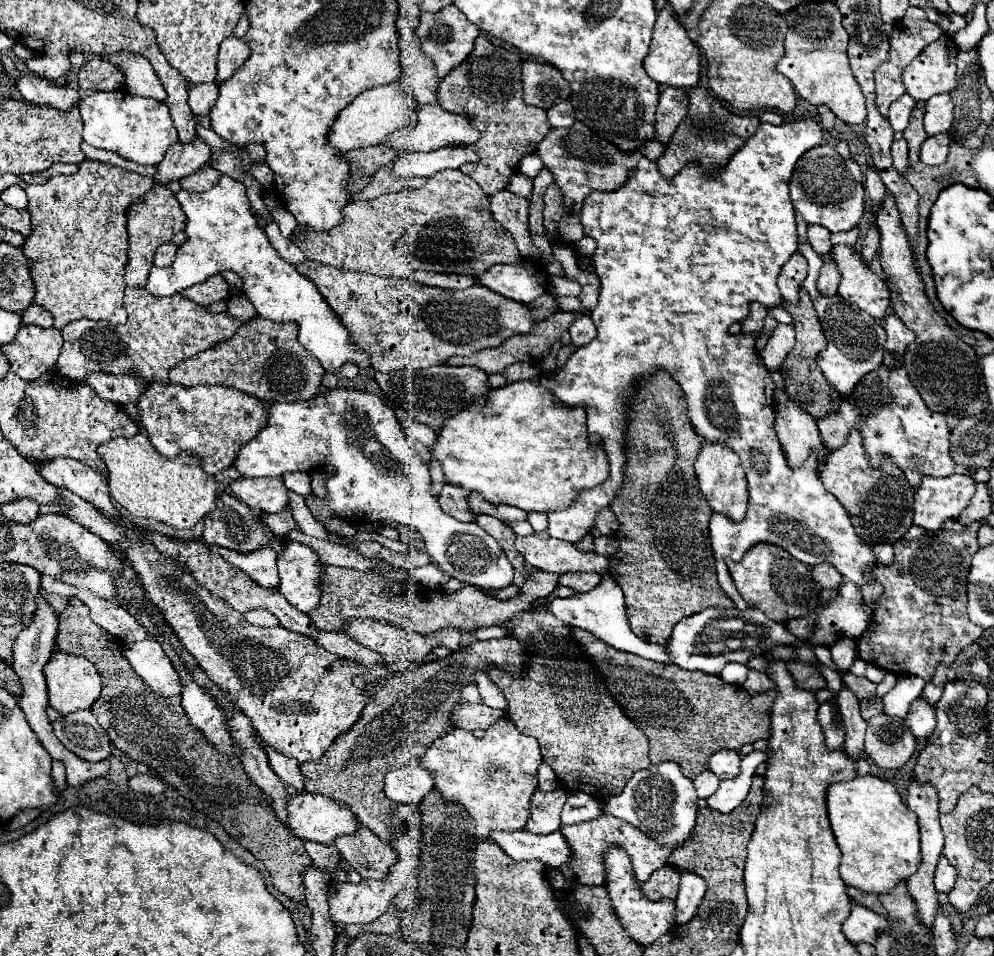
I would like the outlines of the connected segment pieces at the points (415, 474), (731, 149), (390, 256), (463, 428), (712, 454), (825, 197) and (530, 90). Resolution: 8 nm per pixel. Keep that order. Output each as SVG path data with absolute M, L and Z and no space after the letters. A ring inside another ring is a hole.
M334 388L326 396L314 396L308 402L274 403L266 428L240 450L234 466L248 478L233 480L230 493L258 512L282 512L290 508L283 479L274 476L334 466L336 474L330 474L326 480L328 500L318 500L314 494L306 500L318 522L328 518L364 518L368 522L404 524L422 534L426 552L448 576L490 590L506 588L512 582L514 568L500 544L476 522L460 522L440 508L438 498L432 494L428 464L406 442L392 408L378 396Z
M692 88L690 92L690 106L686 120L676 128L672 134L666 152L658 158L658 170L662 176L672 178L682 170L688 162L700 162L708 170L718 170L726 160L756 132L760 120L758 116L738 116L726 110L720 100L716 100L708 90L704 88Z
M442 170L430 176L420 188L404 188L368 202L350 202L344 208L344 222L340 226L328 232L308 232L306 236L308 238L296 242L306 258L342 270L390 278L410 278L416 270L478 276L494 264L516 264L522 260L512 236L494 220L490 212L490 198L460 170Z
M514 382L514 384L506 384L502 388L496 388L492 392L488 392L486 396L488 400L482 404L482 400L478 398L468 410L462 410L460 414L456 414L454 418L446 420L444 428L438 432L436 444L432 448L432 456L436 460L442 462L442 470L446 476L446 482L450 484L458 484L468 492L478 492L482 494L486 500L490 500L492 504L510 504L516 508L522 508L526 512L548 512L548 510L562 510L568 508L574 498L578 496L580 490L584 488L594 488L596 484L604 482L608 476L608 458L606 452L602 448L602 444L590 444L588 434L586 434L586 410L582 406L566 406L562 402L558 402L558 398L554 398L554 394L544 388L542 384L534 384L534 382Z
M704 442L694 466L696 466L700 490L702 490L704 498L708 500L710 508L714 512L726 514L732 520L742 520L746 514L746 506L748 506L748 488L746 488L746 476L744 476L744 468L740 464L738 454L734 454L724 444Z
M816 146L808 150L796 164L792 180L790 180L790 196L798 214L804 216L808 224L820 224L830 232L848 232L852 230L862 214L864 214L864 184L862 184L862 170L854 160L844 160L832 146Z
M534 60L524 62L522 66L524 82L524 102L538 108L552 108L554 104L570 96L570 86L556 66L540 64Z

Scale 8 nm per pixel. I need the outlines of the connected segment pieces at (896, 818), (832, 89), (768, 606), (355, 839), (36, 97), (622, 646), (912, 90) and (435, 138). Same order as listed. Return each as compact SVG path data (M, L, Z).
M872 774L856 776L850 782L836 782L828 788L828 816L832 822L832 830L836 836L836 844L842 852L840 860L840 878L862 892L868 894L886 894L896 888L896 884L906 882L922 862L920 856L920 832L914 812L902 802L898 790Z
M808 2L784 16L788 22L788 34L784 40L786 56L778 64L778 72L784 74L796 92L814 106L828 106L836 118L846 124L862 124L866 120L864 94L850 70L848 62L848 34L842 26L842 16L832 2Z
M754 544L740 562L724 562L748 608L758 608L780 624L790 618L808 616L820 602L820 588L818 582L810 576L810 566L792 558L786 550L774 544Z
M366 826L358 828L356 836L340 836L334 844L350 868L354 868L362 878L386 880L390 866L396 864L398 854L388 842L380 840Z
M34 74L22 76L18 80L16 88L24 96L24 100L40 104L40 106L50 106L60 112L68 112L70 108L78 106L78 102L80 102L78 90L74 90L70 86L56 86Z
M602 574L600 584L596 588L592 588L590 592L572 594L568 598L554 598L554 602L550 604L550 612L554 612L558 616L558 620L562 620L564 624L588 630L588 632L592 632L594 636L598 636L600 640L604 640L606 644L610 644L610 646L614 646L618 650L632 652L636 656L642 656L646 660L654 660L654 662L660 662L660 664L672 664L672 660L670 660L670 656L668 656L664 646L646 642L646 640L638 638L630 630L628 618L626 618L626 612L624 612L622 588L608 574Z
M940 36L926 46L902 72L906 92L916 102L926 102L934 94L954 90L958 52L950 36Z
M426 104L418 106L418 126L416 128L402 128L388 138L388 146L398 150L412 150L412 152L430 152L446 146L460 146L460 144L474 144L480 140L480 132L470 126L466 116L452 114L444 110L440 104Z

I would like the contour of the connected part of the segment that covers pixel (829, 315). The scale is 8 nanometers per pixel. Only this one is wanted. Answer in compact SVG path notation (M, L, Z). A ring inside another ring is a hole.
M800 242L798 252L808 260L808 278L804 280L802 286L810 294L810 300L812 300L816 312L818 312L824 336L828 340L826 350L818 354L818 366L822 368L826 380L838 392L848 396L848 394L852 394L854 386L862 380L864 374L880 368L882 354L884 354L882 348L884 348L884 342L886 342L886 332L874 318L870 318L860 308L848 304L840 296L822 296L820 292L816 292L816 278L818 278L818 270L822 268L824 260L812 250L812 246L808 242Z

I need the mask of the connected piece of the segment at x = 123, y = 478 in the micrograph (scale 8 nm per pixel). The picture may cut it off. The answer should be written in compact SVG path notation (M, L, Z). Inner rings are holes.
M144 432L134 438L116 438L98 448L108 468L110 494L126 512L140 518L152 518L172 528L194 528L208 512L216 508L220 482L214 474L202 470L200 460L190 454L166 458L152 448Z

